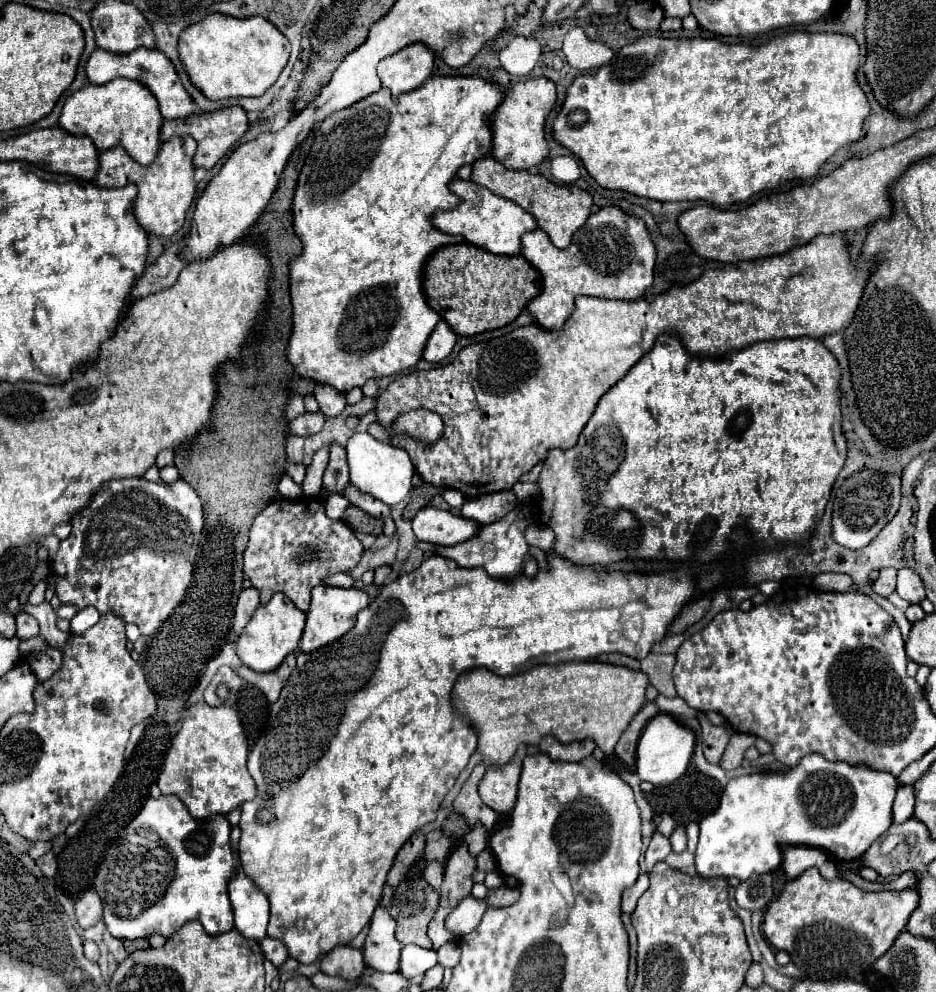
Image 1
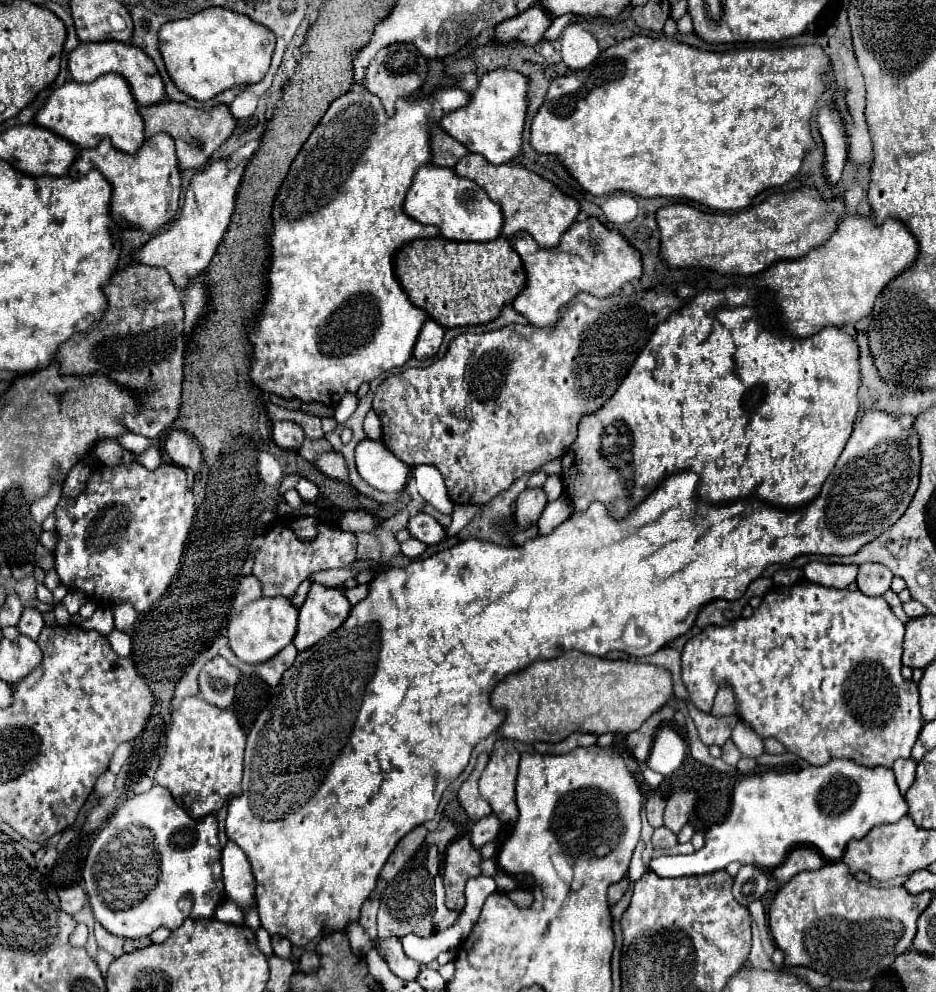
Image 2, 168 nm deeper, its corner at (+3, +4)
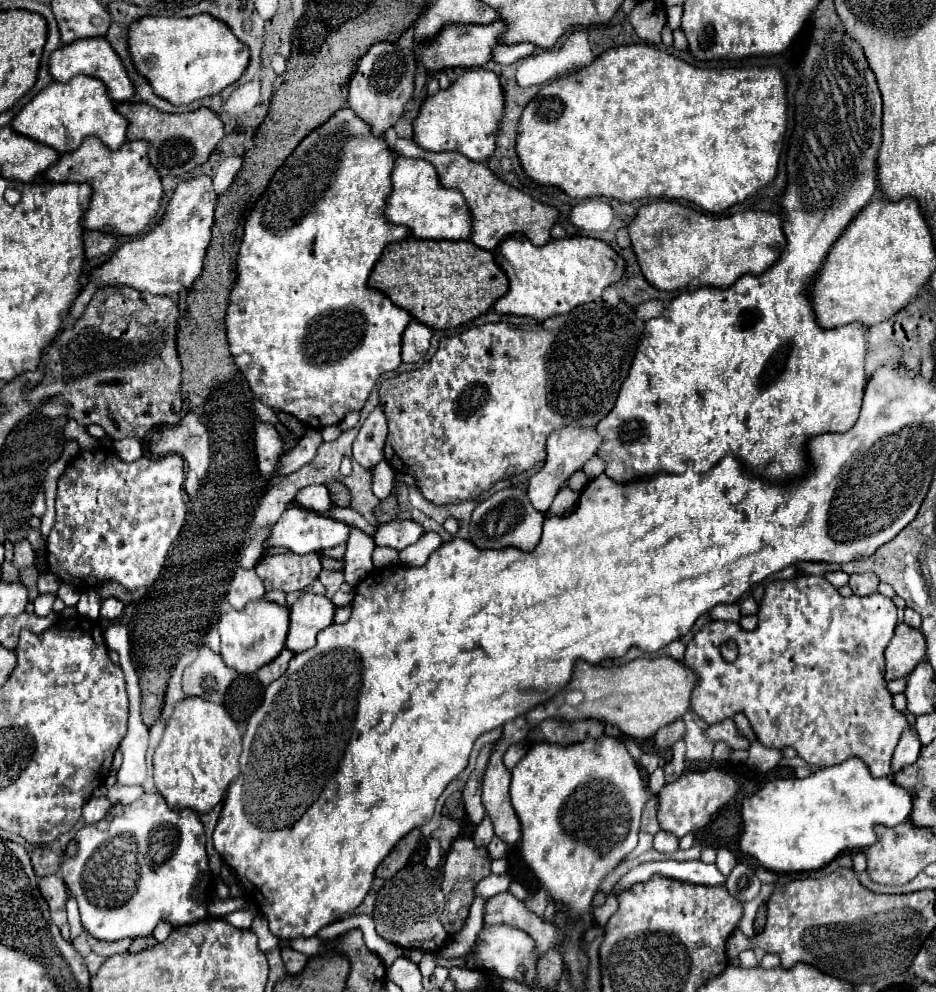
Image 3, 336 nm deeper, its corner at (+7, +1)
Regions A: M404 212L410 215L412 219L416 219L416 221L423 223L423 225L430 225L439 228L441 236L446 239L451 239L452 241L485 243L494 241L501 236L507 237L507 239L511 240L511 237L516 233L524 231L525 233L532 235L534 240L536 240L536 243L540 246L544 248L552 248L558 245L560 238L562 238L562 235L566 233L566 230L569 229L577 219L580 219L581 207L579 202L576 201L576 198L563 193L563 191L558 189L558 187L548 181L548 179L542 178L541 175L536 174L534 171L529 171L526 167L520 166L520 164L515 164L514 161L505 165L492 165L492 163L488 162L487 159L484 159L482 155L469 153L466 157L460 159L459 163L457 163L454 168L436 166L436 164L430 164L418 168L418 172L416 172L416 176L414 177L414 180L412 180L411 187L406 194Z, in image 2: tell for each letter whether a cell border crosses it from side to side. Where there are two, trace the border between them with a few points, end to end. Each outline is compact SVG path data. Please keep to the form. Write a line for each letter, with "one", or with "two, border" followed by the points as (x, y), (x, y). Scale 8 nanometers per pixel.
A: two, border (454, 168), (461, 176), (474, 180), (503, 210), (502, 235)

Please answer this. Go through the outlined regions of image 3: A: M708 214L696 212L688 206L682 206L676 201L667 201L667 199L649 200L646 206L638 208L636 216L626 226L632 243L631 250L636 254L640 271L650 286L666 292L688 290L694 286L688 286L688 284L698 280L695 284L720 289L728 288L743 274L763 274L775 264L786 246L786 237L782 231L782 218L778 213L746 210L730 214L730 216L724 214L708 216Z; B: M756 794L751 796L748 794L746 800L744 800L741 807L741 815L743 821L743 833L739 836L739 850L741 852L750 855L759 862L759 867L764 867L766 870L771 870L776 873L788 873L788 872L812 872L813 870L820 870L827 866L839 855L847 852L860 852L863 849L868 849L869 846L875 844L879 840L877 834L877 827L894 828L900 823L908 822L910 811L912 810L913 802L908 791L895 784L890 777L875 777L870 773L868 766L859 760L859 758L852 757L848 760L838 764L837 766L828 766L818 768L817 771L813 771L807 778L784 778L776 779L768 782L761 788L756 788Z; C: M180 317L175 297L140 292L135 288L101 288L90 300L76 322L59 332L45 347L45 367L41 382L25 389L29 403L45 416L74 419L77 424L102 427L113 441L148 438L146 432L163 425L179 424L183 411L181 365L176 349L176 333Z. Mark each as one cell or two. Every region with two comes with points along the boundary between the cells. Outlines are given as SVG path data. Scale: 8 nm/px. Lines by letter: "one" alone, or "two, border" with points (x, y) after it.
A: one
B: one
C: one

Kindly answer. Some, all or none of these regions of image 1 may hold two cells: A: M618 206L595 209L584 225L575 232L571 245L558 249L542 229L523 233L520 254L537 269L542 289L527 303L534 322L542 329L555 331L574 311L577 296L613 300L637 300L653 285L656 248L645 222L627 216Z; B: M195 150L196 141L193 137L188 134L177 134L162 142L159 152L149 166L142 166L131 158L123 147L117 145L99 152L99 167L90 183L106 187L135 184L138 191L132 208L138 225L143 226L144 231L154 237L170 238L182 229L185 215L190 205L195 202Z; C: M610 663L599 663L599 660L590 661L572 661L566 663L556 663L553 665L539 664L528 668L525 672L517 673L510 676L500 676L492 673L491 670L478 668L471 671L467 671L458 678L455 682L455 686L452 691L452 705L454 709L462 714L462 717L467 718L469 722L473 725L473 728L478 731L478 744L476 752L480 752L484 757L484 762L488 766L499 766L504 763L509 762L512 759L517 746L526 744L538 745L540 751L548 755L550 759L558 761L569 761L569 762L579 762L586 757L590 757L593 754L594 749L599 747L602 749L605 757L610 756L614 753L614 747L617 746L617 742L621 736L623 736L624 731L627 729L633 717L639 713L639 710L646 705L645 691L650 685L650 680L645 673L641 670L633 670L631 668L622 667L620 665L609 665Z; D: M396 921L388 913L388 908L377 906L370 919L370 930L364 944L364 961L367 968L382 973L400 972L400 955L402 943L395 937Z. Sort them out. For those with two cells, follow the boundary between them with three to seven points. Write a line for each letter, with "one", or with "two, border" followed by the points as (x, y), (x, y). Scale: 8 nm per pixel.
A: one
B: one
C: two, border (538, 744), (546, 735), (551, 735), (564, 743), (590, 738), (596, 746)
D: one

